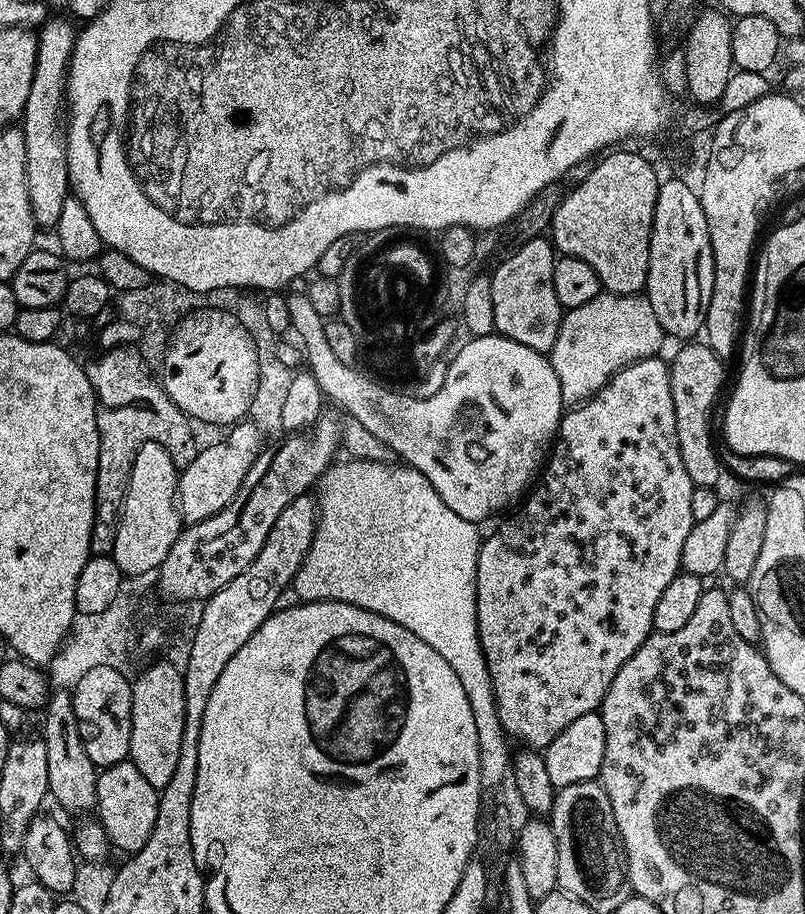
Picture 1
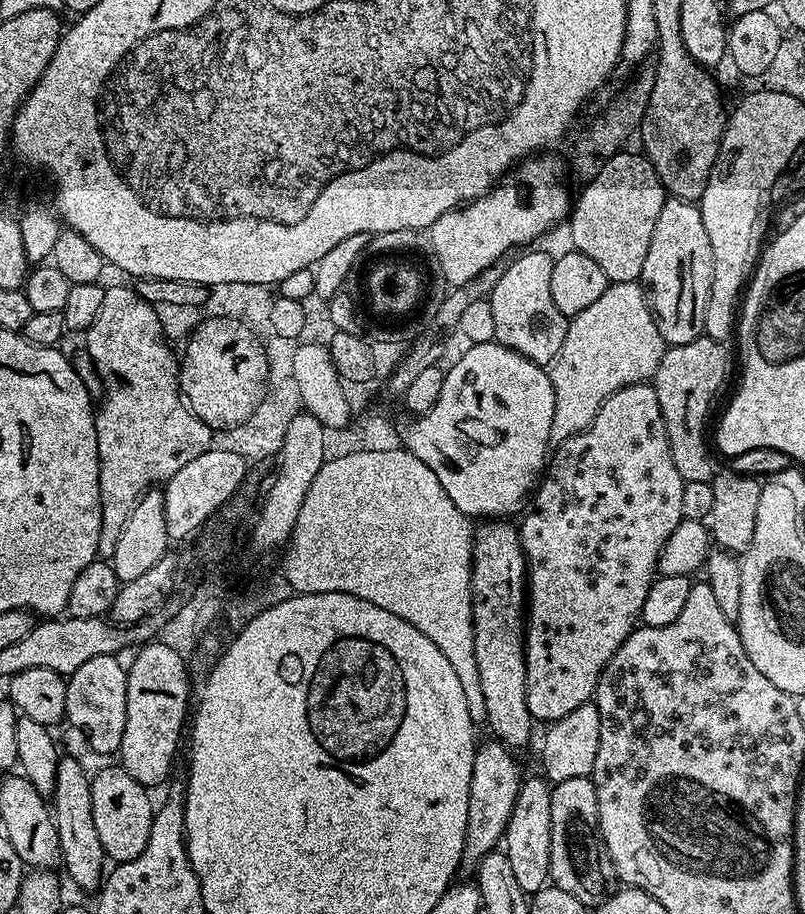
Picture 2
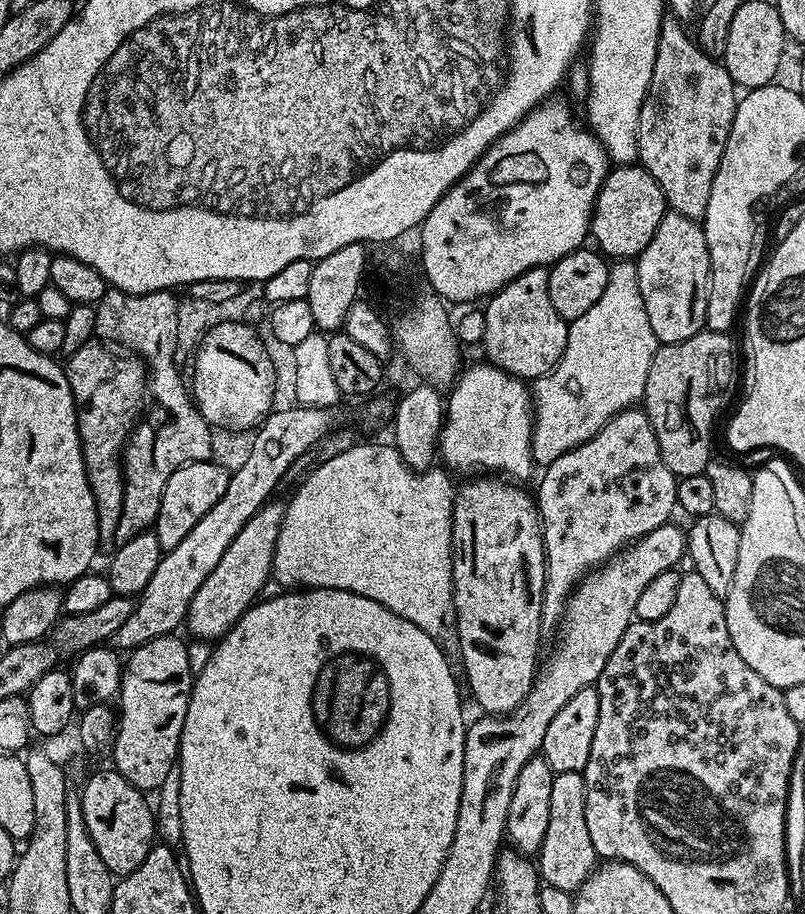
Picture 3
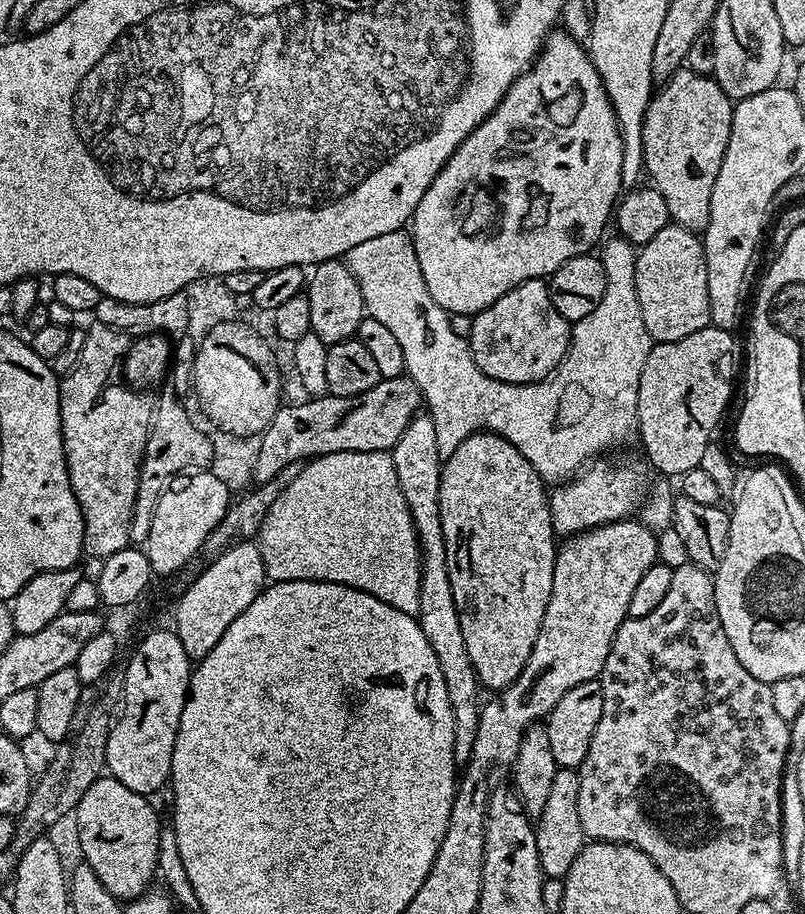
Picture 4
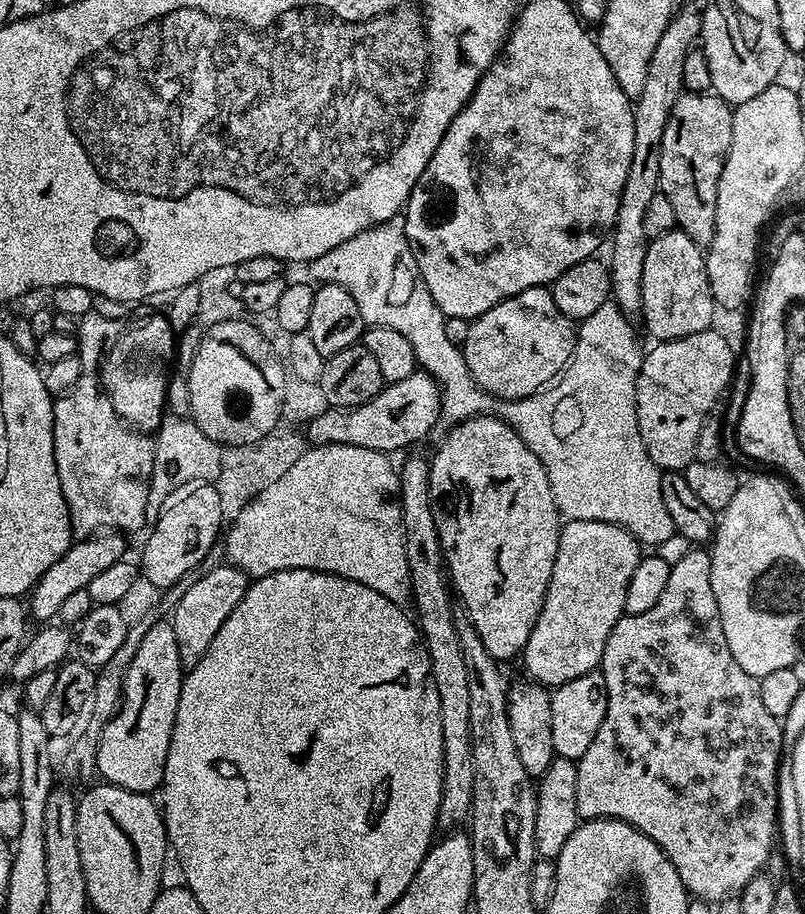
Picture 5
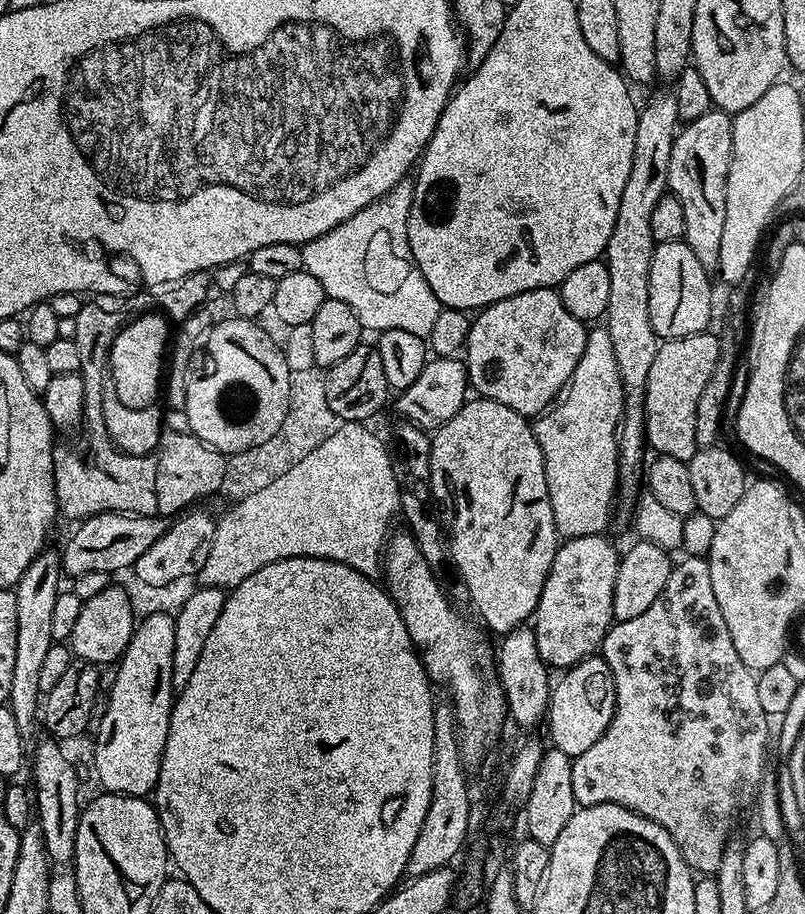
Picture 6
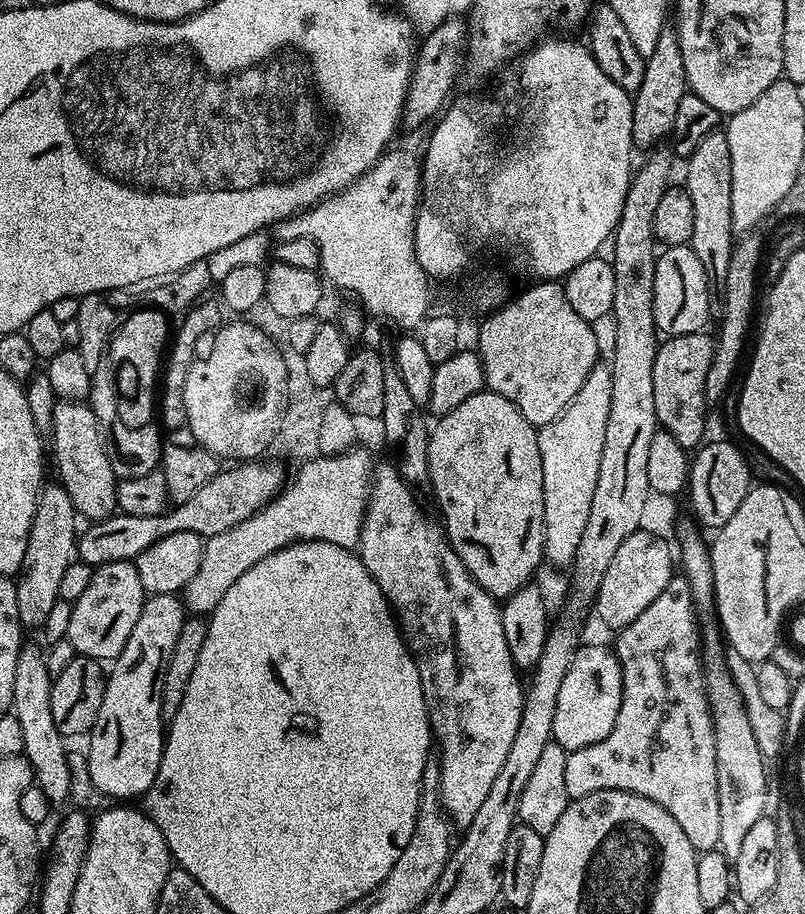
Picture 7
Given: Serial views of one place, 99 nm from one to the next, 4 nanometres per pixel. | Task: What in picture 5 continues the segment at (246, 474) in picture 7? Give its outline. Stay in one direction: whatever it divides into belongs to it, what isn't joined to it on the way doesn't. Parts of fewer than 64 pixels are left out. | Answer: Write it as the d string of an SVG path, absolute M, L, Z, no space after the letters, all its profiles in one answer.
M108 530L103 534L80 538L72 543L66 554L62 554L62 558L58 558L58 562L54 562L54 566L50 566L50 570L46 570L46 574L42 574L42 578L32 588L31 619L33 616L36 620L44 620L40 622L48 622L51 621L48 620L51 616L52 619L59 617L62 601L67 596L74 594L74 590L87 588L97 574L102 574L102 570L106 570L106 566L114 566L119 560L125 559L124 540L123 535Z

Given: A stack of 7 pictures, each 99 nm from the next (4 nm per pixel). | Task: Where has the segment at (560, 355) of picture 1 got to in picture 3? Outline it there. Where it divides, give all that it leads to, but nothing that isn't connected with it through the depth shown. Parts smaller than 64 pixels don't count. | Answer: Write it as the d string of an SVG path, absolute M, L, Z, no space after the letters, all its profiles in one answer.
M617 260L608 269L602 298L582 318L569 323L566 350L562 350L560 361L545 376L531 381L533 461L540 466L554 462L554 458L594 438L610 417L639 405L657 347L654 330L650 330L650 314L646 314L646 302L642 302L638 286L636 260Z

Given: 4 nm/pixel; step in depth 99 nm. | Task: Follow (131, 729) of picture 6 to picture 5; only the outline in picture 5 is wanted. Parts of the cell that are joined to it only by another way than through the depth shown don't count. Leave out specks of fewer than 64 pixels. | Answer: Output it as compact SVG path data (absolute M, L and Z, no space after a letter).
M171 623L150 626L146 638L142 638L142 646L138 646L138 654L134 654L134 662L130 662L130 670L124 673L124 698L116 717L100 735L96 770L107 783L145 794L155 793L155 788L157 791L163 785L181 679L178 642Z

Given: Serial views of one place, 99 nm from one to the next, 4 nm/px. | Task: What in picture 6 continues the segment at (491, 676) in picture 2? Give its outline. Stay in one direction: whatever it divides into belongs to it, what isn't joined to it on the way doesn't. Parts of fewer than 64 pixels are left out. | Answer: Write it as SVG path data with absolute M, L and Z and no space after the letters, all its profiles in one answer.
M469 399L442 427L435 429L430 450L431 499L440 503L451 563L470 590L471 607L492 632L503 634L527 625L535 617L542 586L550 574L558 547L554 510L546 486L542 450L532 432L529 417L502 406L502 402Z

